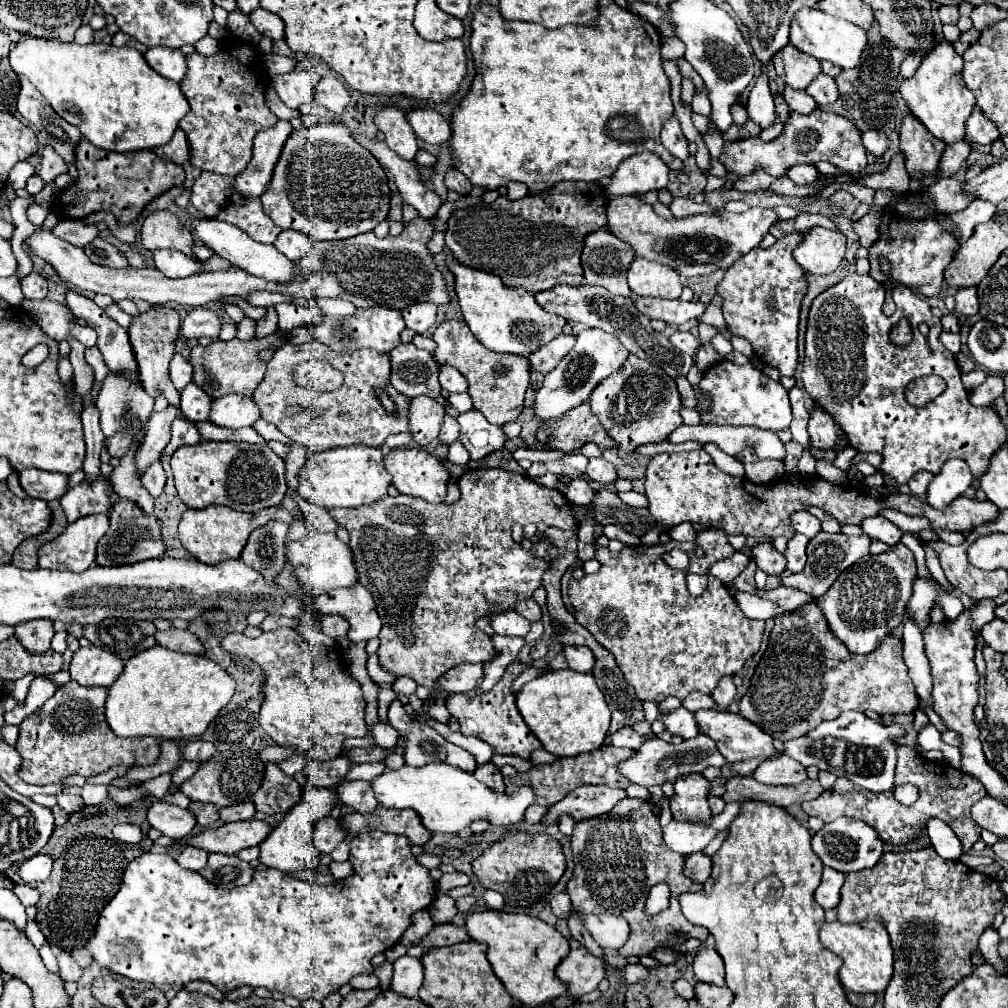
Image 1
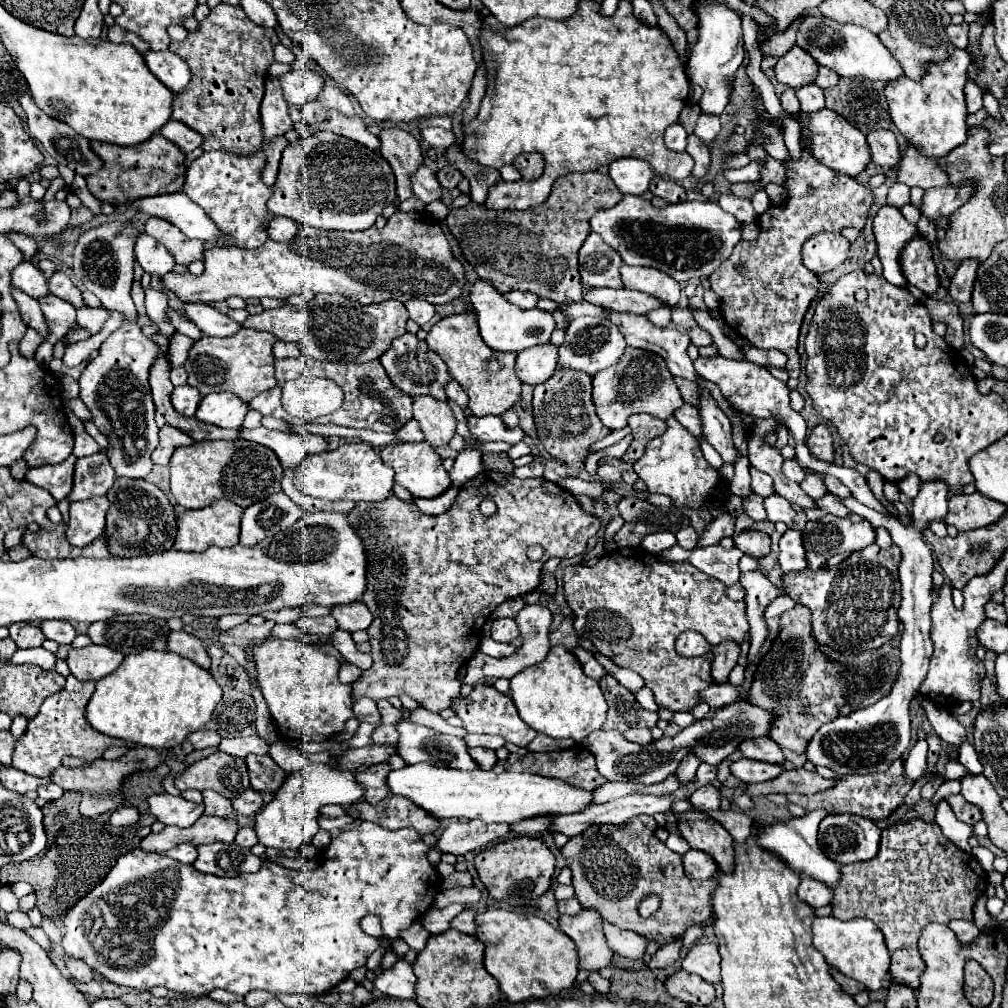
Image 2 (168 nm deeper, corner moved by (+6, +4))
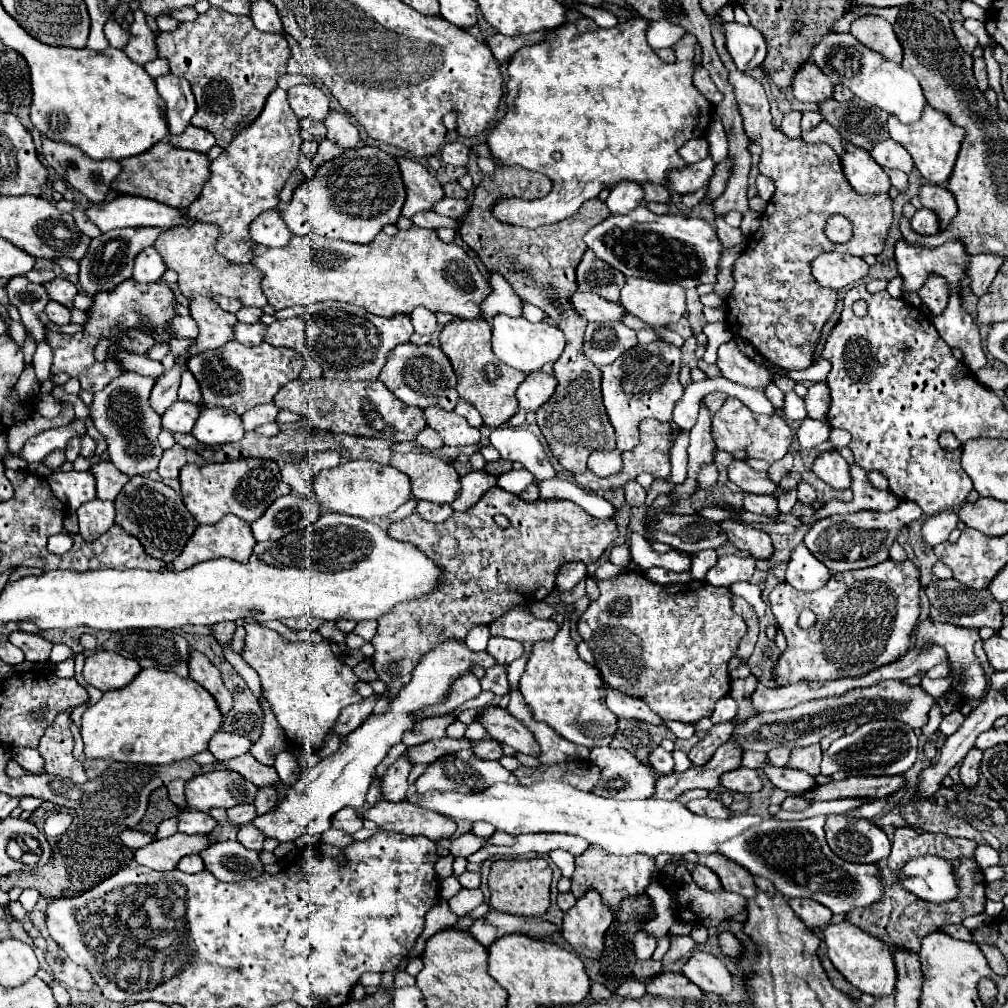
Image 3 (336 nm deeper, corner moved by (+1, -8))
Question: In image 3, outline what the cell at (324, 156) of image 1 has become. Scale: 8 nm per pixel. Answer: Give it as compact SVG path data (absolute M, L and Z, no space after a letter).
M360 146L320 164L314 176L302 180L294 188L290 204L282 206L280 214L286 226L298 236L318 234L324 238L368 244L386 224L398 220L404 200L406 192L396 160L378 148Z

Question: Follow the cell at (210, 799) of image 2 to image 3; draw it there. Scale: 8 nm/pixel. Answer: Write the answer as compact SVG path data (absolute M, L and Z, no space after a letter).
M242 804L242 806L232 806L226 810L226 816L228 816L228 822L234 824L234 826L242 826L242 824L248 824L256 818L256 808L254 804Z

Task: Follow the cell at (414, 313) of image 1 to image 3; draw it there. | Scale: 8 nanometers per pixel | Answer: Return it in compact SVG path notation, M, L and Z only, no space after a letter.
M426 308L412 310L410 320L412 320L412 326L418 334L434 334L434 330L436 330L436 314Z

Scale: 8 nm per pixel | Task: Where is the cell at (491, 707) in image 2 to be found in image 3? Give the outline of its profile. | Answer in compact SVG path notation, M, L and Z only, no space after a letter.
M500 706L482 708L478 714L478 722L486 728L492 740L500 744L508 744L522 754L530 754L530 756L540 754L540 744L536 742L536 738L532 738L528 726L516 720L508 710L502 710Z

